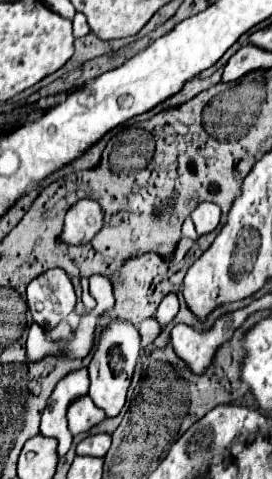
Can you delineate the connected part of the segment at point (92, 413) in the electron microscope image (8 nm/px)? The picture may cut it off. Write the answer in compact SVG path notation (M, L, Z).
M87 394L85 398L77 398L77 402L73 402L73 406L69 406L67 410L67 422L73 436L87 432L91 426L101 422L103 418L105 418L105 412L97 408Z

